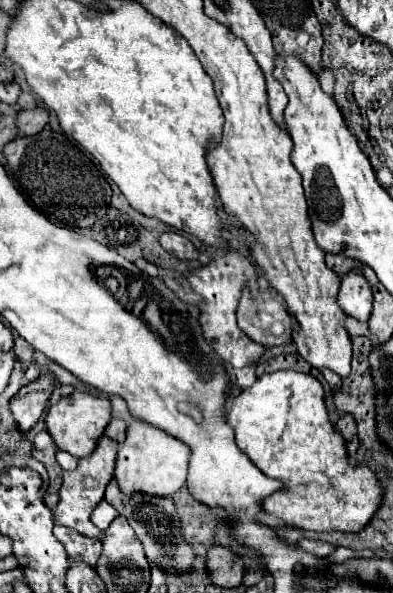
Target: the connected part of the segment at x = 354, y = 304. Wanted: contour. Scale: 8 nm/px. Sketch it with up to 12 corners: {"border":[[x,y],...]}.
{"border":[[362,274],[342,278],[336,298],[346,316],[368,322],[372,290]]}

